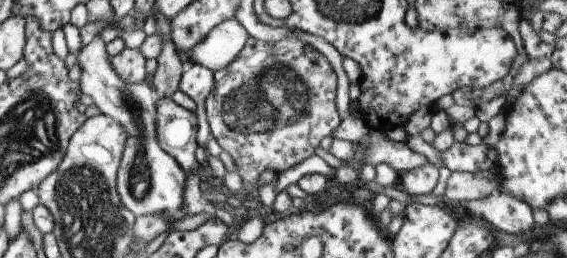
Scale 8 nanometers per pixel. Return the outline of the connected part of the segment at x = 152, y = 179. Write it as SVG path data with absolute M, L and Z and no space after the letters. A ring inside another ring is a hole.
M99 34L75 58L81 66L81 94L91 97L101 114L115 119L125 129L127 140L120 162L116 189L120 203L135 217L165 215L171 225L187 217L184 194L187 174L181 165L158 143L158 94L146 82L125 82L112 65L105 41Z

